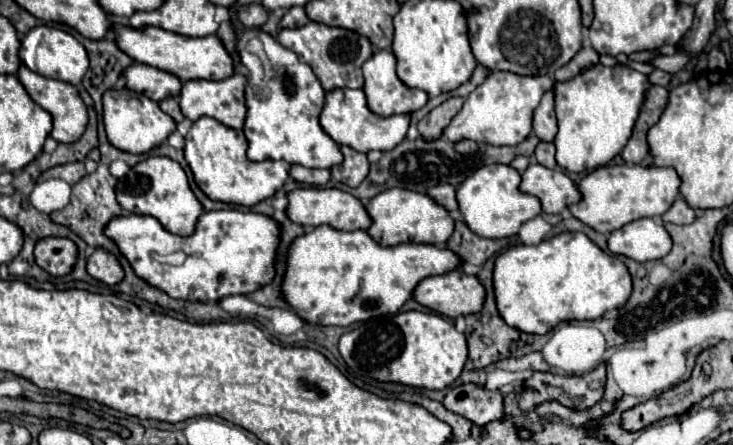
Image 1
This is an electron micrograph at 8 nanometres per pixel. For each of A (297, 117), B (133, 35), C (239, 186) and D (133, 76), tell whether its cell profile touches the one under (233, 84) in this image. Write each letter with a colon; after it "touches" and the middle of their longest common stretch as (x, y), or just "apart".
A: touches (245, 102)
B: touches (210, 79)
C: touches (218, 121)
D: touches (180, 90)

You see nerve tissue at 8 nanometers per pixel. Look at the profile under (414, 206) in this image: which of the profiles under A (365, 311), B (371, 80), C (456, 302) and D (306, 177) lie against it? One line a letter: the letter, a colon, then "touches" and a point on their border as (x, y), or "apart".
A: touches (401, 243)
B: apart
C: apart
D: apart

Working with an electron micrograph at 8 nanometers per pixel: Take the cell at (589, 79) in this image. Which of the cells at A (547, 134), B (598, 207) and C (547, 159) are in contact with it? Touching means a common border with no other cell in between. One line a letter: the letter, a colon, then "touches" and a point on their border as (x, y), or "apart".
A: touches (555, 115)
B: touches (597, 167)
C: touches (554, 155)

